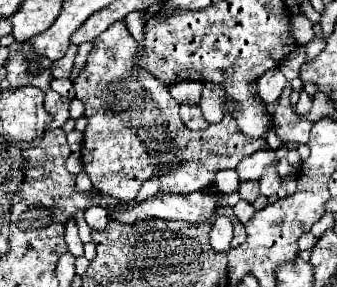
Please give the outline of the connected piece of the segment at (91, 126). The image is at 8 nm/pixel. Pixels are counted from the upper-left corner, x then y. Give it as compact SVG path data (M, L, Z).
M114 22L114 26L110 26L110 30L104 30L104 32L94 40L94 48L92 48L92 52L88 54L86 64L80 68L80 72L78 72L76 80L74 80L76 98L86 106L84 116L86 116L86 120L88 120L88 126L86 126L86 130L84 130L84 144L82 144L82 164L84 164L84 172L90 176L92 186L94 186L98 192L128 202L128 200L134 200L134 196L138 194L140 186L142 186L146 180L158 178L162 192L168 192L168 194L188 194L188 192L202 190L202 188L210 186L212 180L214 180L214 176L216 176L216 172L220 172L220 170L234 170L234 168L238 166L238 162L240 162L244 156L250 156L250 154L254 154L254 152L258 152L258 150L270 148L268 142L266 142L266 138L250 138L250 136L246 136L246 134L238 128L236 118L234 118L232 114L228 114L228 112L224 112L224 118L222 118L218 124L210 124L206 130L200 130L200 132L190 130L190 128L180 120L180 116L178 116L178 102L170 96L166 84L160 82L158 78L154 78L146 68L136 66L136 62L138 62L138 44L136 44L136 40L130 36L130 32L128 32L128 28L126 28L124 22Z

